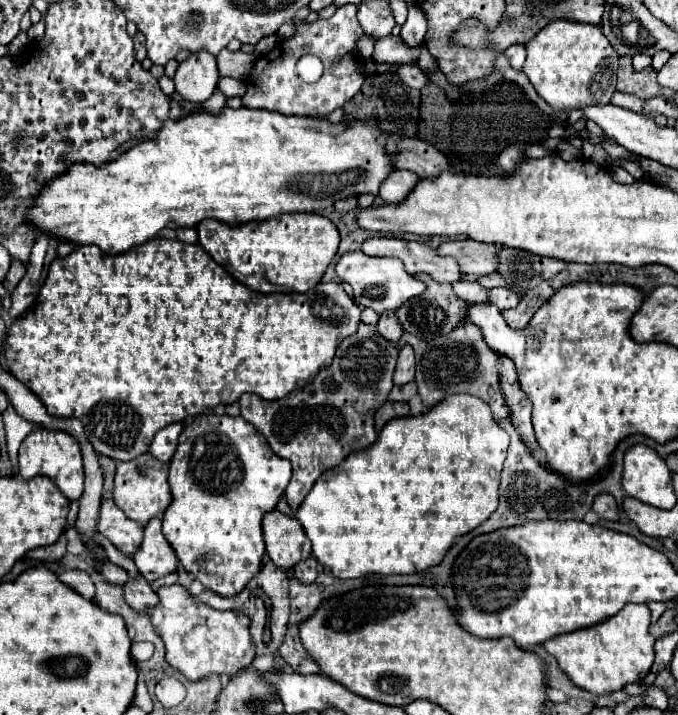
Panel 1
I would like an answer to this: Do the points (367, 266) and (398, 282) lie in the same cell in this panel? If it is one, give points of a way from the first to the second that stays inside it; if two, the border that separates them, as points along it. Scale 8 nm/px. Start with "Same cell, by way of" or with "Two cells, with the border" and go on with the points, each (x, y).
Same cell, by way of (382, 275)

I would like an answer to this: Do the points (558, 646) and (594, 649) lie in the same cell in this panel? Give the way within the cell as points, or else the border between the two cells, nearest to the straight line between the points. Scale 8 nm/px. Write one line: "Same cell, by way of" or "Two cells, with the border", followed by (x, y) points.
Same cell, by way of (576, 642)

